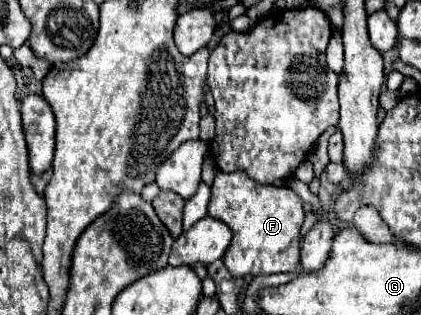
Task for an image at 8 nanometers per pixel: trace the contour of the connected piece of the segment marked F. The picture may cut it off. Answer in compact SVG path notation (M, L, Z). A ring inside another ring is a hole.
M219 171L211 185L209 211L233 231L231 245L223 255L223 263L233 277L273 275L295 271L301 261L301 225L305 219L301 199L289 187L261 185L245 173Z

